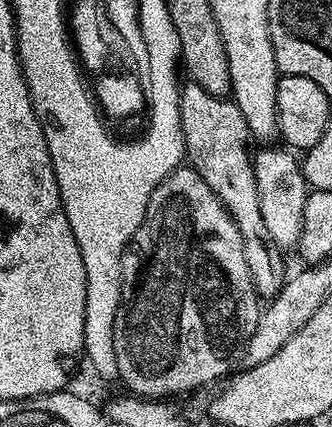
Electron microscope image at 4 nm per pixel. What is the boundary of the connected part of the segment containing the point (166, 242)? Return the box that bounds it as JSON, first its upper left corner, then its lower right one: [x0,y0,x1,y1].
[115,165,262,401]

